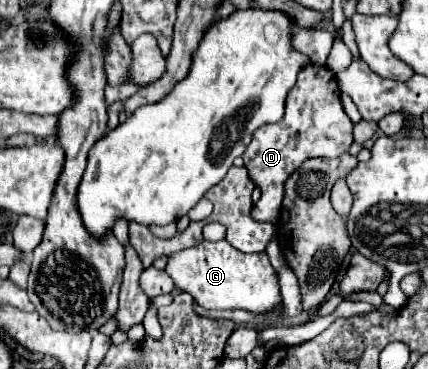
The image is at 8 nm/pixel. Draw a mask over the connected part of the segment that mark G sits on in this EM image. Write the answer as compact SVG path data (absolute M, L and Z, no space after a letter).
M226 240L218 242L202 242L196 248L186 248L170 256L170 262L166 266L168 276L174 280L178 290L188 292L202 308L208 310L246 310L252 312L254 316L264 316L272 310L280 310L284 314L282 298L280 298L280 288L278 288L278 276L274 268L270 266L270 260L266 254L242 254L236 248L232 248Z

